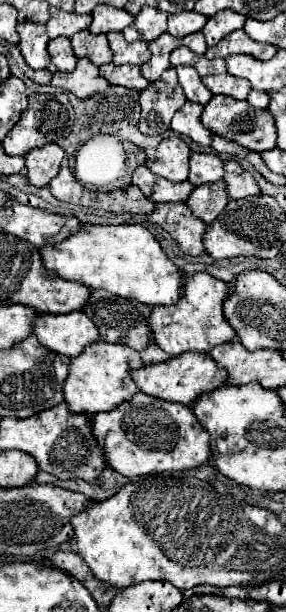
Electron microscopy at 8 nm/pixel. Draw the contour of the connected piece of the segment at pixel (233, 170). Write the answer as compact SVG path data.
M237 161L225 163L225 183L229 199L243 199L259 193L259 187L249 171L245 171Z

